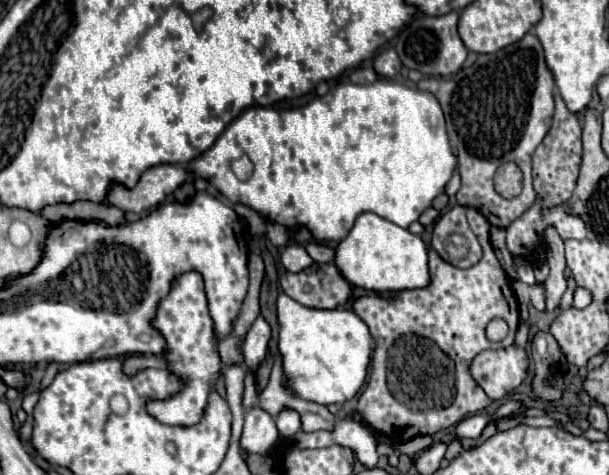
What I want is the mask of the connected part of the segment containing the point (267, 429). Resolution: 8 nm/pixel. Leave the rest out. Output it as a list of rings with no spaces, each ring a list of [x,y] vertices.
[[[248,409],[244,429],[240,437],[240,449],[244,453],[266,453],[272,447],[272,425],[274,419],[262,409]]]

